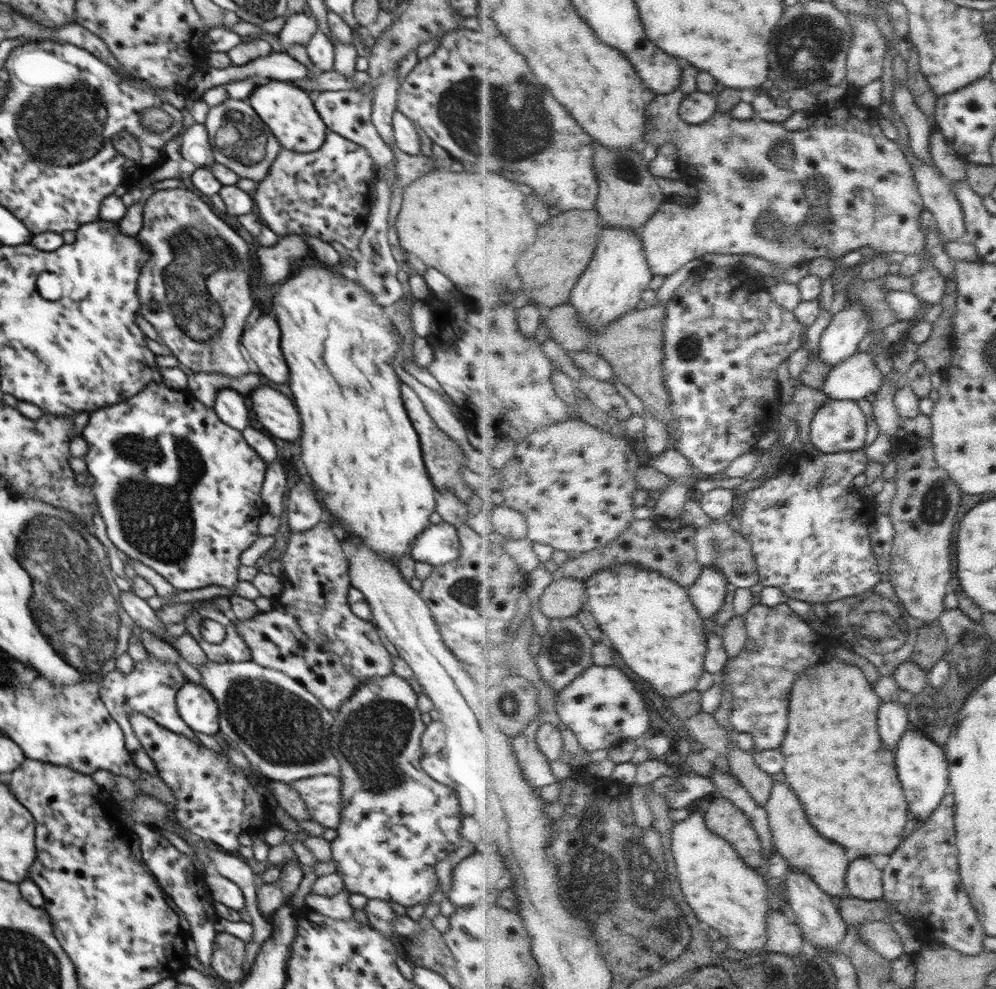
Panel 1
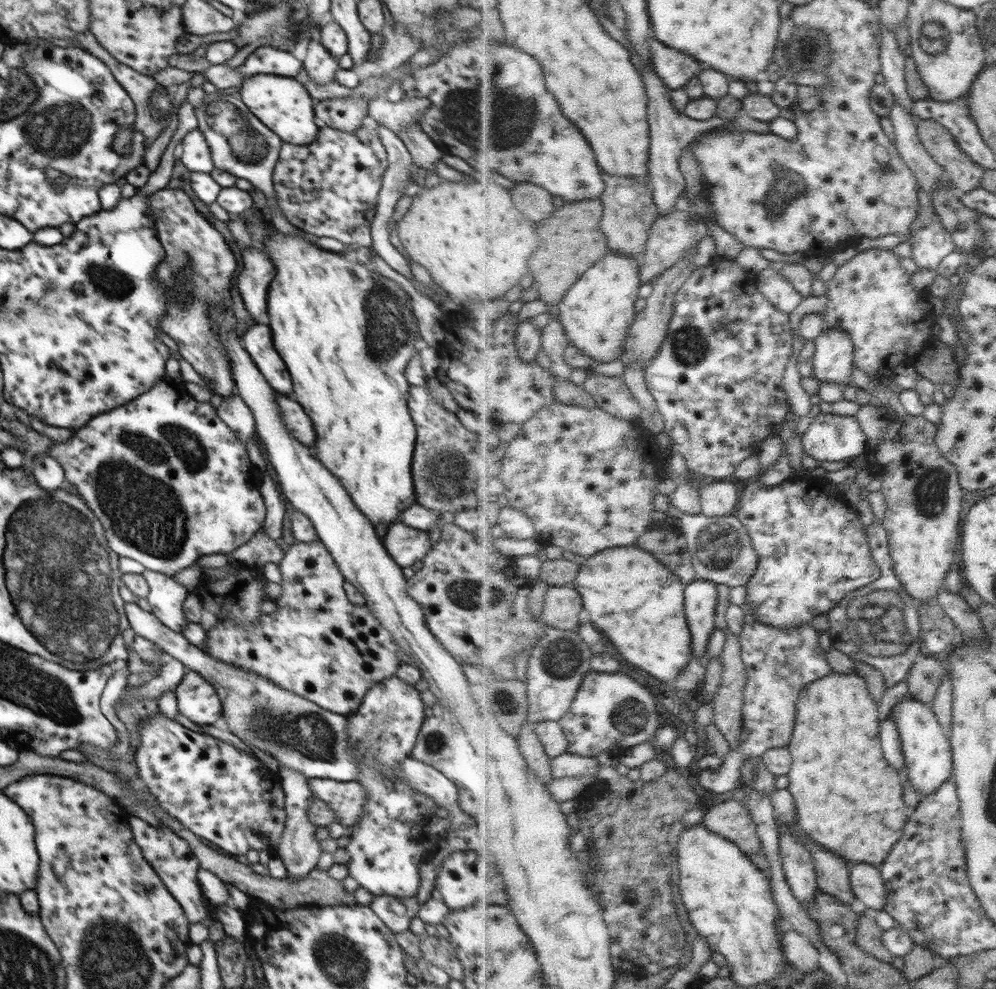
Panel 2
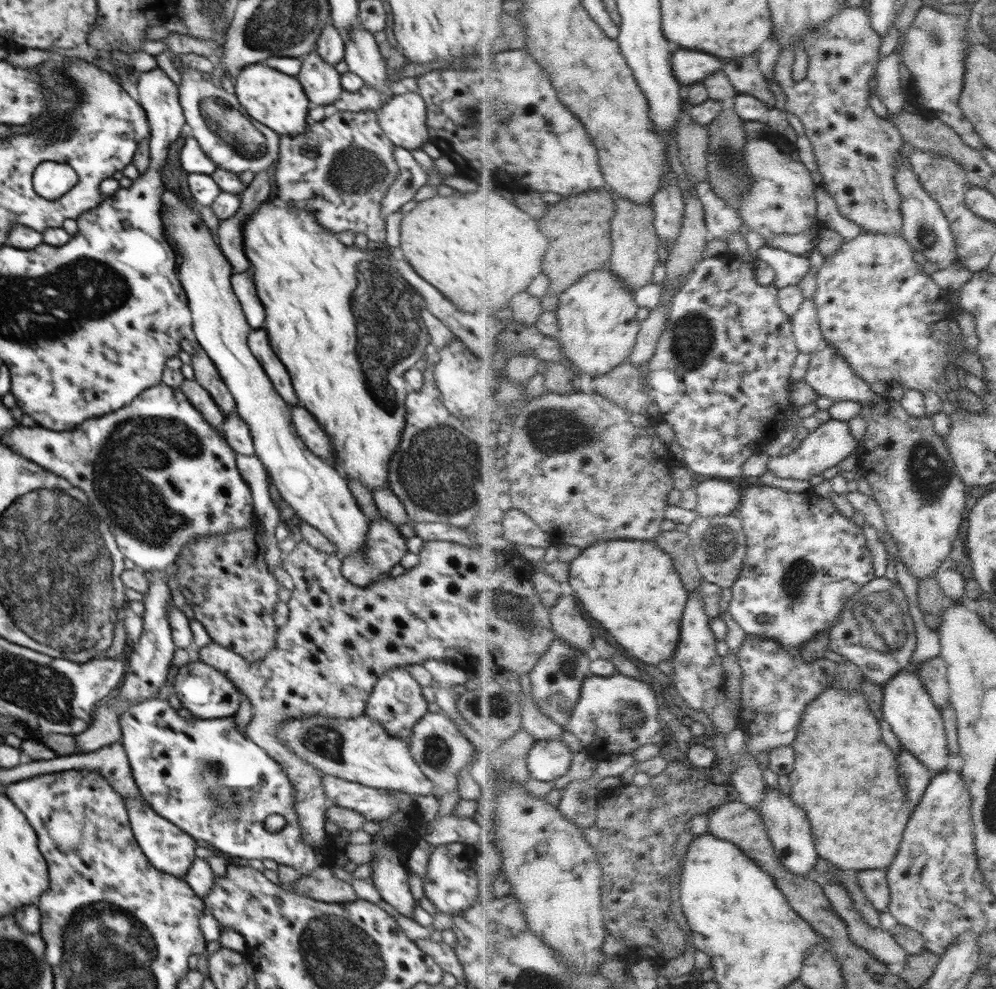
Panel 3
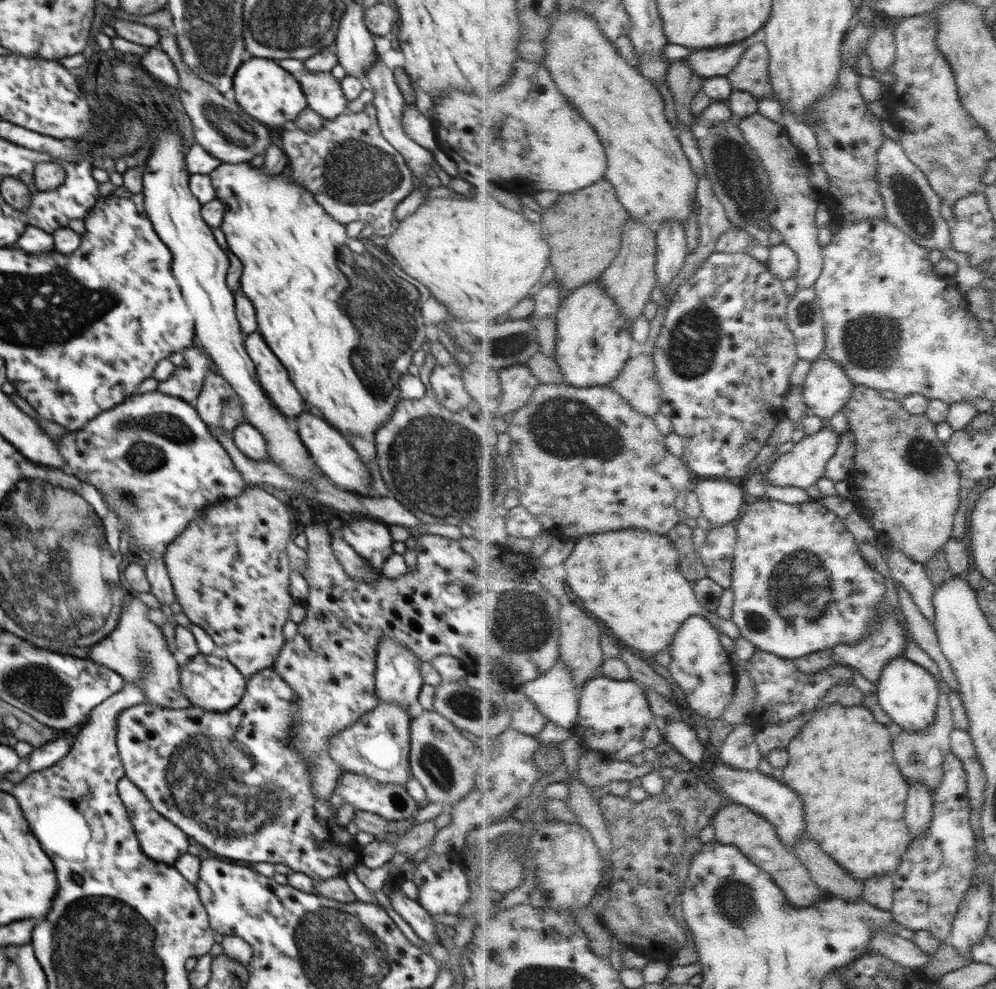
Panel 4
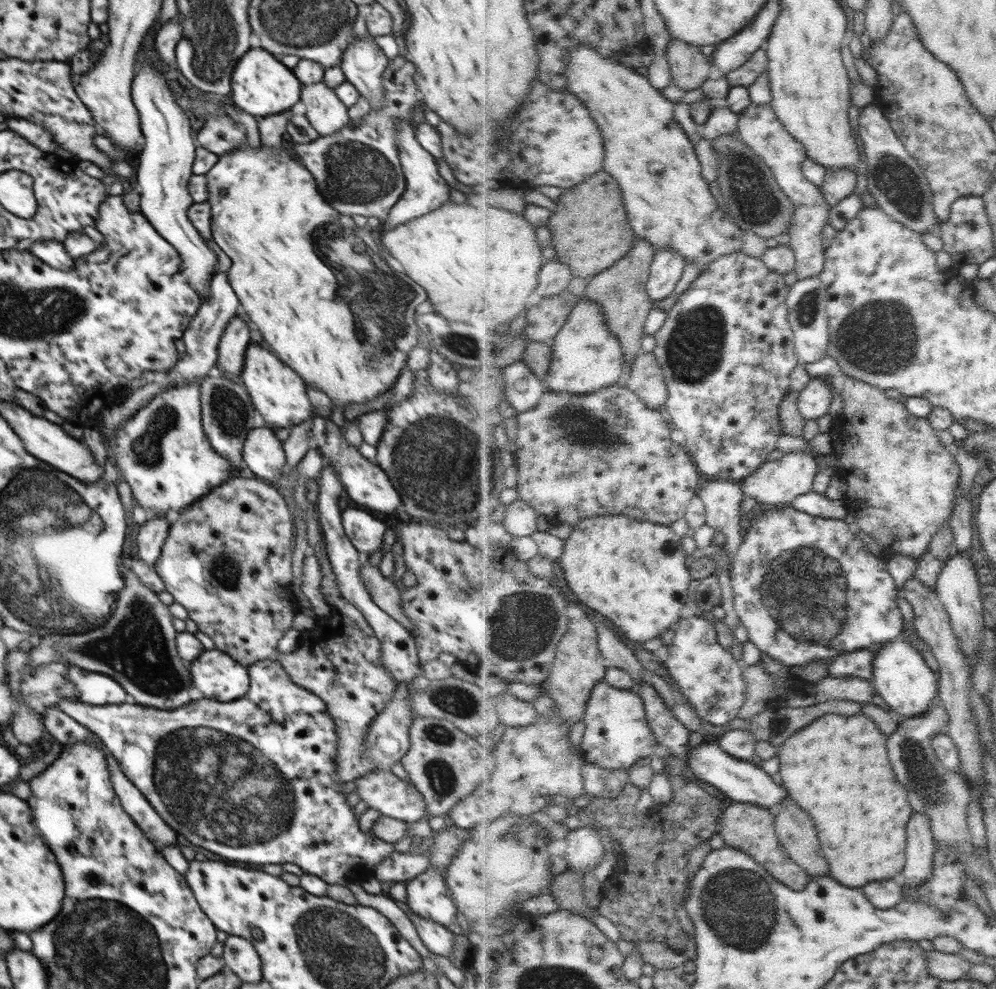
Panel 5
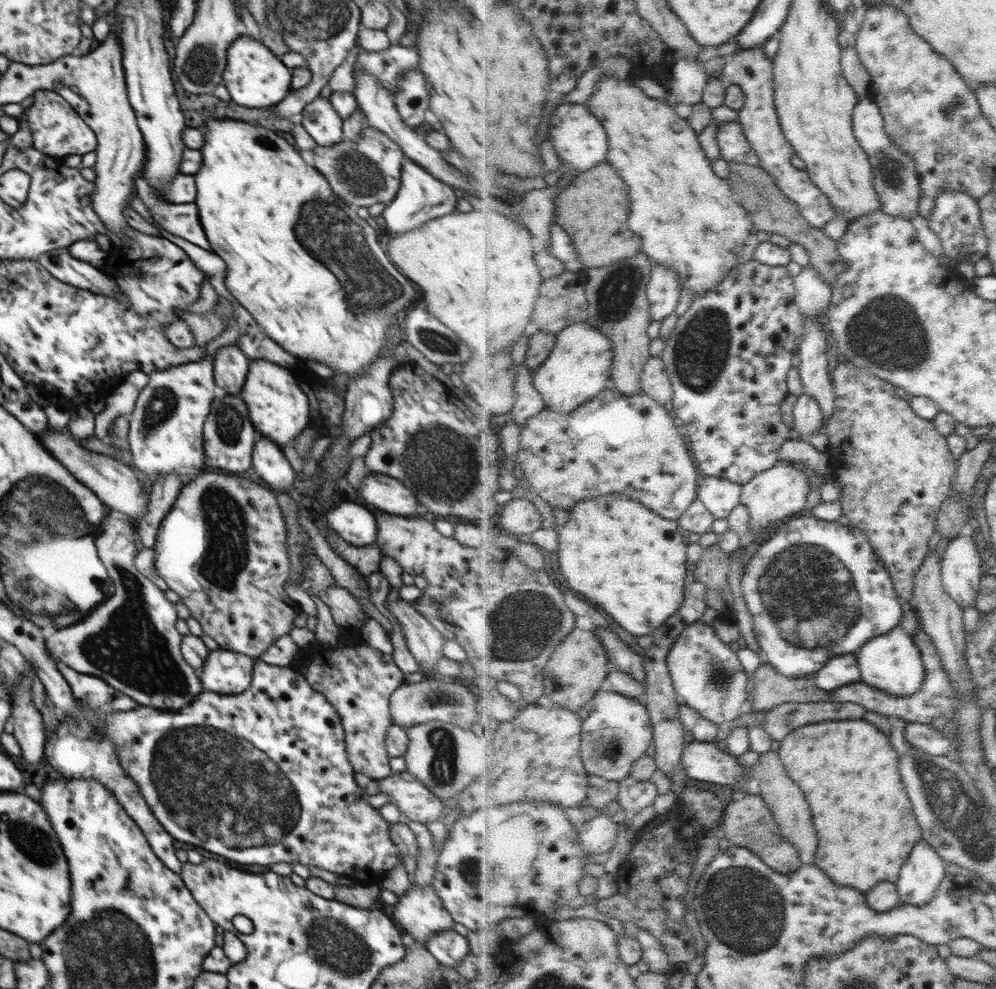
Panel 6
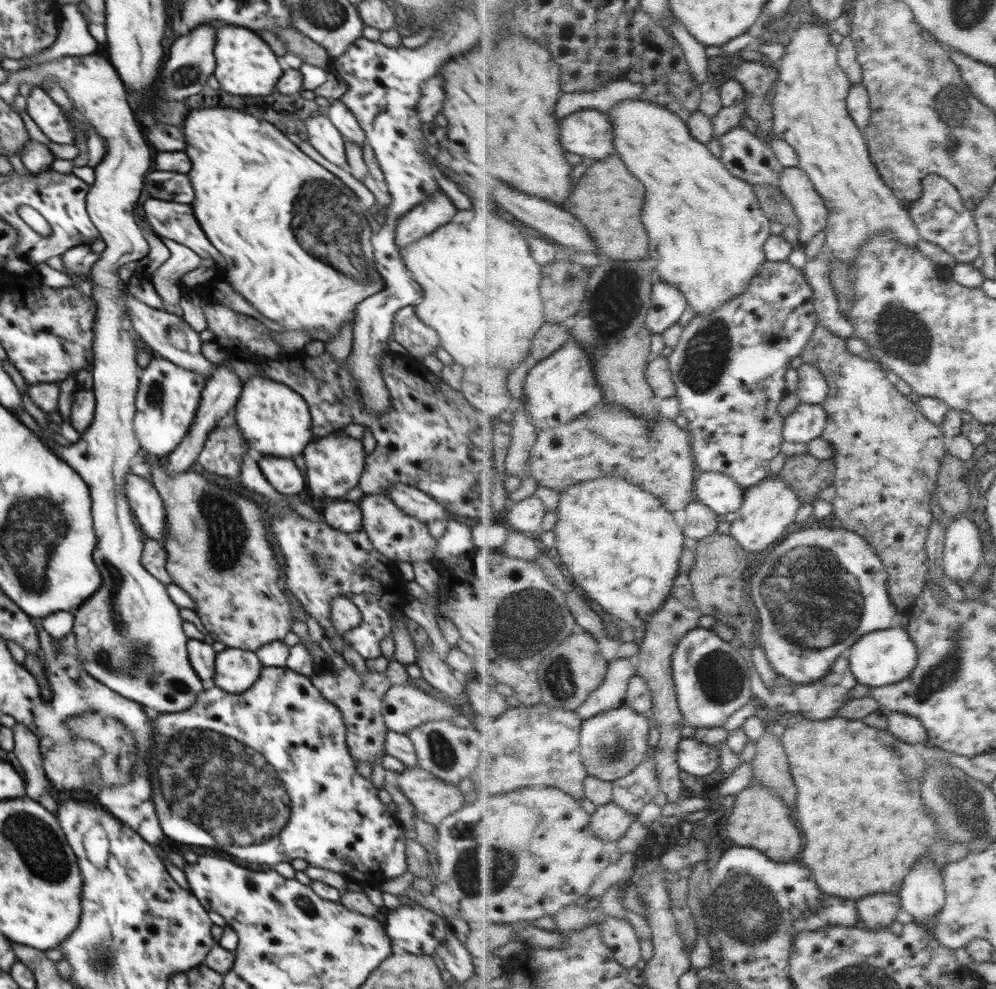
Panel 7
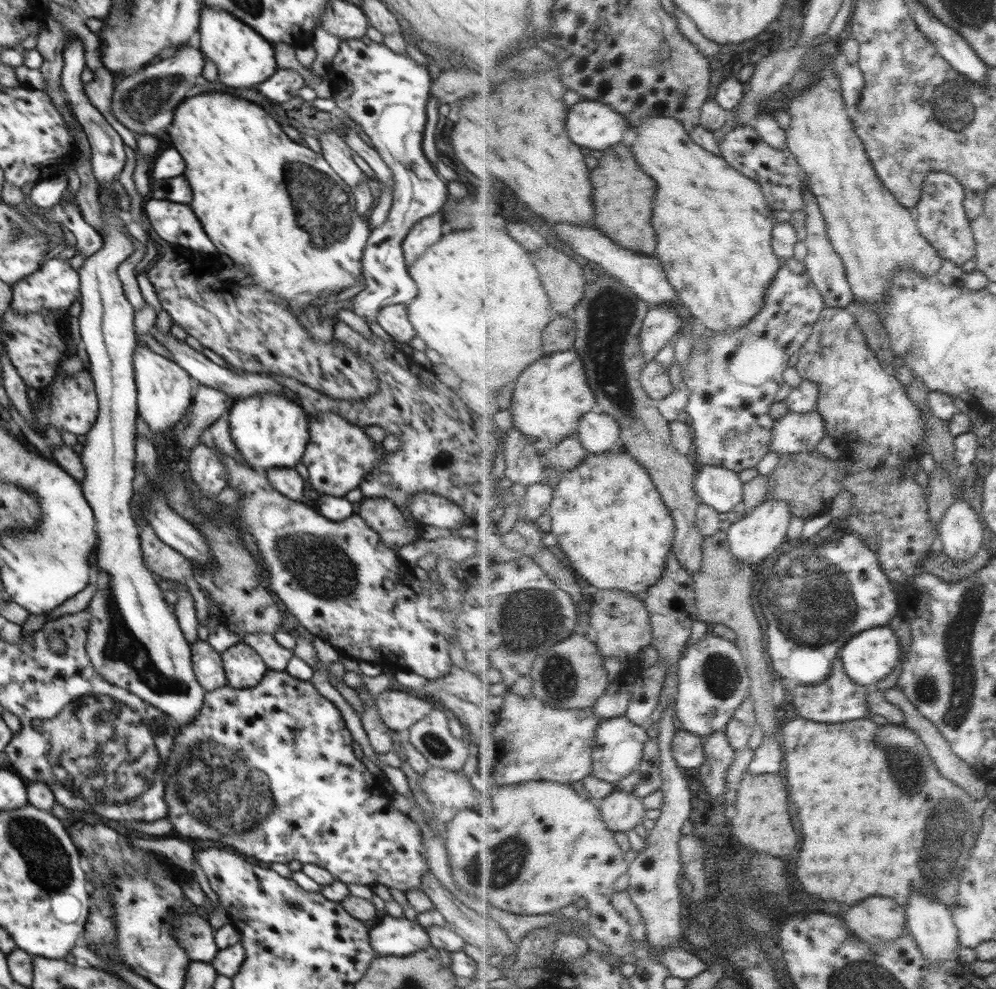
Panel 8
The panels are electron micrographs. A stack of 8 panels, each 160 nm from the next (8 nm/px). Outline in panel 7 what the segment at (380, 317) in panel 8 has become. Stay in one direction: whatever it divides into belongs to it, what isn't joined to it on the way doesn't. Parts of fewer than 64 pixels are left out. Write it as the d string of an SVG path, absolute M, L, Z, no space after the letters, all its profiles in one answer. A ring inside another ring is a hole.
M408 306L399 310L394 317L393 338L406 348L409 356L417 360L432 355L441 346L438 333L427 324L424 324L414 307Z

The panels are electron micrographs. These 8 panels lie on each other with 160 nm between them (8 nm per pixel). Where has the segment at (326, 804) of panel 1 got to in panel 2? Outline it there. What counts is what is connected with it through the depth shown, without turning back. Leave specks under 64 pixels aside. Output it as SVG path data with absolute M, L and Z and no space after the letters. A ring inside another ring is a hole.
M310 778L309 786L314 797L335 810L342 826L353 826L359 821L367 798L364 787L357 780L340 782L329 778Z

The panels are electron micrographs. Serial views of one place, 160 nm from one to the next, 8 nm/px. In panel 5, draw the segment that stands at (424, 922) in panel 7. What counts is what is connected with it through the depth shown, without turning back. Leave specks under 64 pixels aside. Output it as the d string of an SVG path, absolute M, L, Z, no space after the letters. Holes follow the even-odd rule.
M428 868L423 874L405 882L407 888L407 903L403 907L409 909L412 914L418 914L422 918L433 920L441 925L449 926L454 922L460 922L451 892L444 882L445 868Z

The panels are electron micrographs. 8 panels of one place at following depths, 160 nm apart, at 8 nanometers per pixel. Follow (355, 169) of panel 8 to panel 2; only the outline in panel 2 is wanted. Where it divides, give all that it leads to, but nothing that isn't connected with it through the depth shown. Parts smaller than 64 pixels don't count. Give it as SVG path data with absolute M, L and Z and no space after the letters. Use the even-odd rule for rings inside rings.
M310 40L303 68L314 82L328 84L335 80L339 59L332 56L319 40Z

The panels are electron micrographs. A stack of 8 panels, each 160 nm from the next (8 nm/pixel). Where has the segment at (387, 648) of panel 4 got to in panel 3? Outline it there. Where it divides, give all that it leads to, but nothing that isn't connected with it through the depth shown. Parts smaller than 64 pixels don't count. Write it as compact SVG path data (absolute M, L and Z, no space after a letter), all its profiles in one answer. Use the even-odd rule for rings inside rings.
M407 665L397 666L380 675L367 700L365 714L375 718L390 735L409 740L414 725L428 712L427 702L422 696L422 687L407 671Z

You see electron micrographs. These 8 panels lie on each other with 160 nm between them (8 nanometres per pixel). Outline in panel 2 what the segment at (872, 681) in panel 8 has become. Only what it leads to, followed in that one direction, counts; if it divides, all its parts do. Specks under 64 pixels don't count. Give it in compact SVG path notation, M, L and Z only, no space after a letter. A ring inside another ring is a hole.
M913 694L894 709L892 716L901 730L906 755L907 780L922 797L926 794L934 794L954 775L954 754L950 738L944 733L930 704L916 698Z

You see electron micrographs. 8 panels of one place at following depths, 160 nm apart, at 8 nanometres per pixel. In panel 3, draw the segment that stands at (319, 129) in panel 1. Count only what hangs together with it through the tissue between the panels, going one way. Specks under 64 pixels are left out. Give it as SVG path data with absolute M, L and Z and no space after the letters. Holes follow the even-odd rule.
M262 63L250 64L234 75L235 95L243 106L243 111L262 124L275 130L279 135L296 136L304 134L312 103L296 77Z

